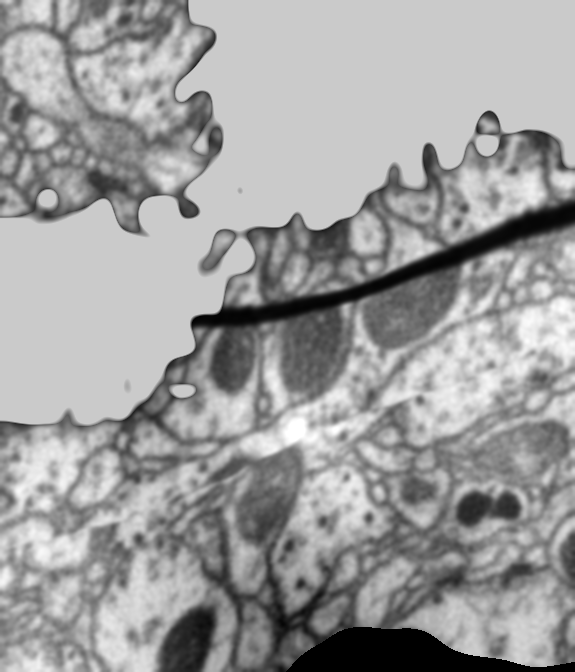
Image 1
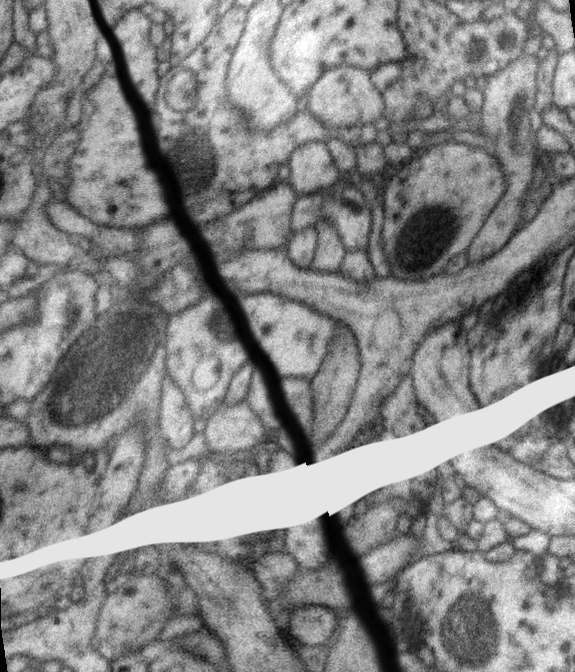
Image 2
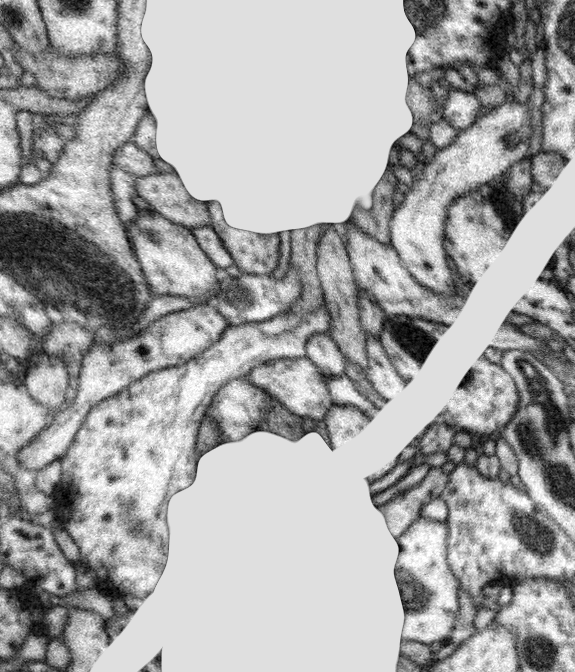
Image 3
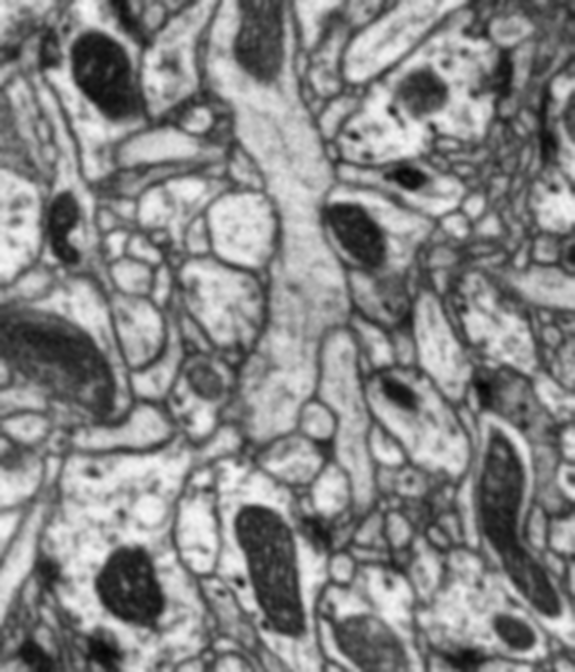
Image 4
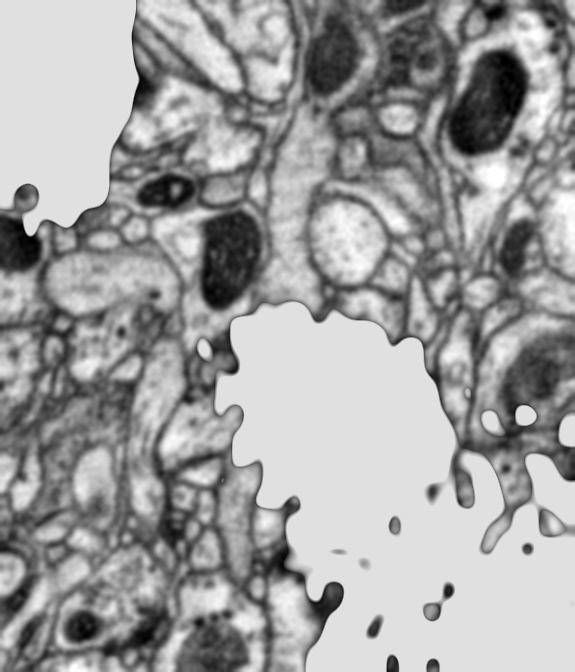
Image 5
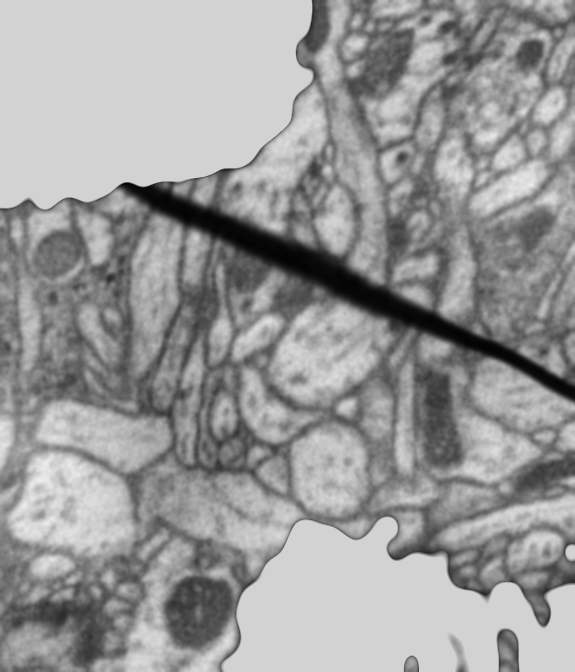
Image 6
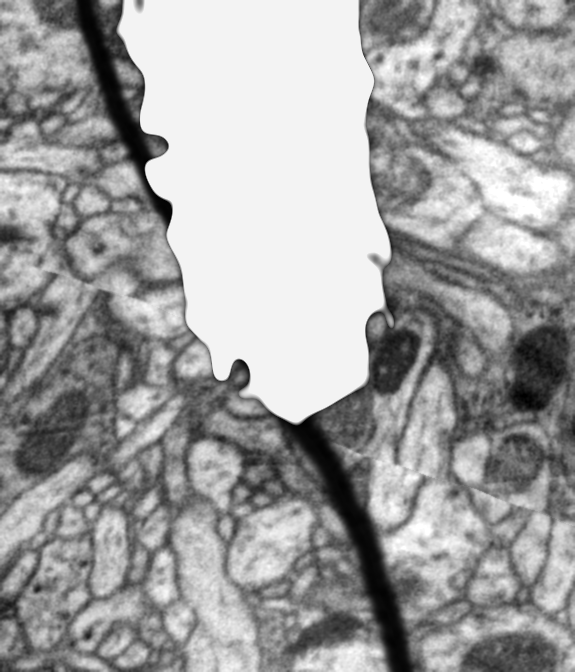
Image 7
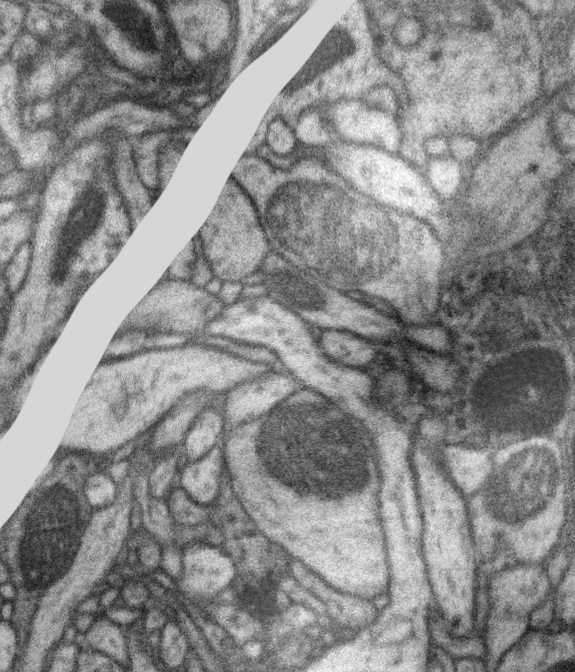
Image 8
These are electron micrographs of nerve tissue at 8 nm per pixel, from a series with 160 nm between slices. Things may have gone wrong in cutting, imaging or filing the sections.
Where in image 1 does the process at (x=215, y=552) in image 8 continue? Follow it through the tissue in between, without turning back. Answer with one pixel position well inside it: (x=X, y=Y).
(x=366, y=235)

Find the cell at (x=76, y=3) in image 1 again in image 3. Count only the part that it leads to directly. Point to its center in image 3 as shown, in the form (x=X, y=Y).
(x=550, y=173)

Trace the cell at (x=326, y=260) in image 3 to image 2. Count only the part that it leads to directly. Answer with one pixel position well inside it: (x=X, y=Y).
(x=331, y=387)

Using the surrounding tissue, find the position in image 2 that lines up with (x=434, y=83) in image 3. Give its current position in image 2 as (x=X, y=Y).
(x=478, y=547)

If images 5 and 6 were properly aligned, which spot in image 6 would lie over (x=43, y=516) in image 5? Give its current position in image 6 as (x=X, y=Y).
(x=568, y=183)

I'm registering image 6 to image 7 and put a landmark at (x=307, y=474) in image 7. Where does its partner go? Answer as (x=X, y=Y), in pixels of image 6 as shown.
(x=265, y=204)

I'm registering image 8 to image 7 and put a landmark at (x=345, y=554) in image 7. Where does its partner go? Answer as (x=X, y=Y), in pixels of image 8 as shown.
(x=359, y=628)

